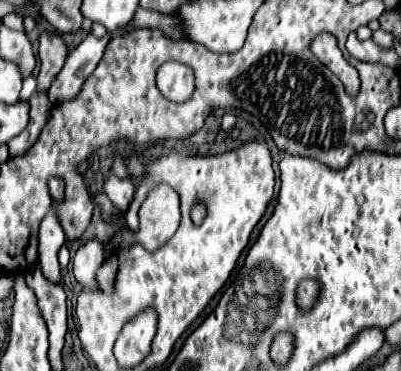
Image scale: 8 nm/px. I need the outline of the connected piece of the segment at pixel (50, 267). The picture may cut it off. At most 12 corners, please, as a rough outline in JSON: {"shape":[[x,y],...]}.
{"shape":[[52,209],[40,223],[38,263],[50,281],[60,279],[58,249],[64,229]]}

